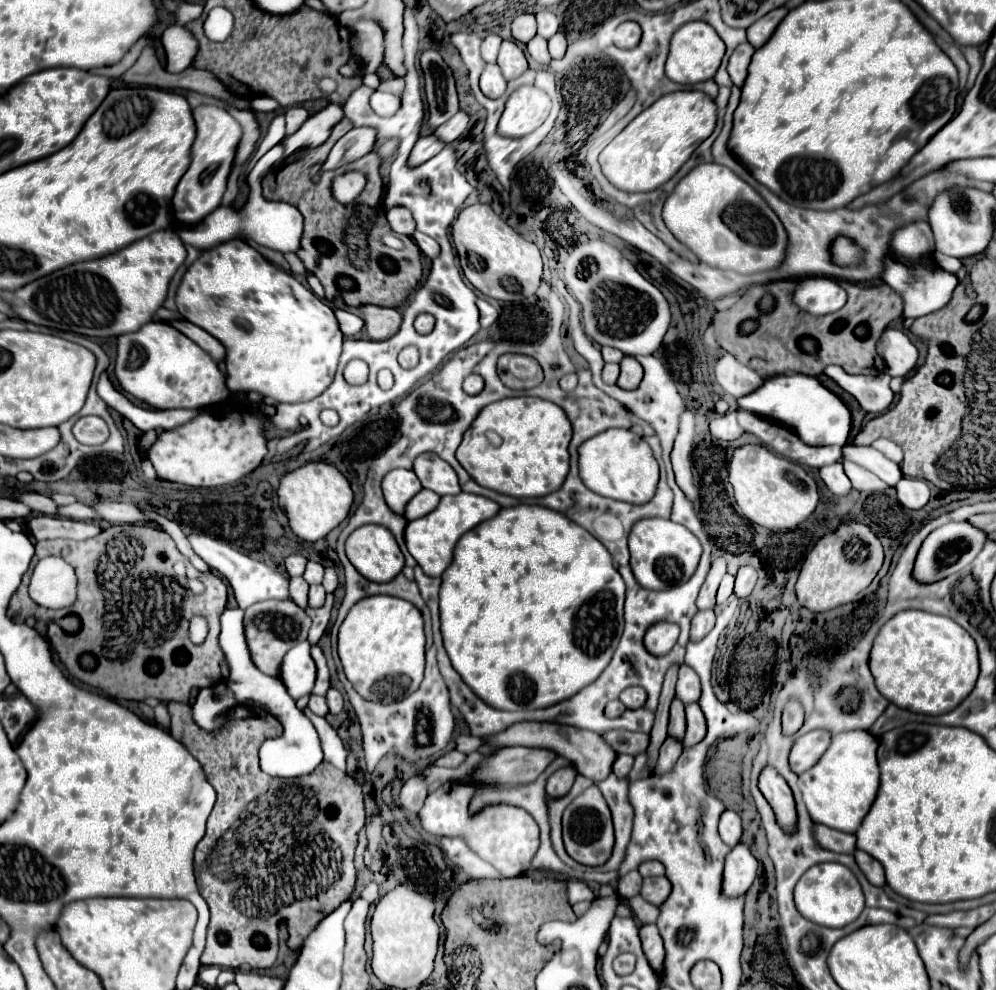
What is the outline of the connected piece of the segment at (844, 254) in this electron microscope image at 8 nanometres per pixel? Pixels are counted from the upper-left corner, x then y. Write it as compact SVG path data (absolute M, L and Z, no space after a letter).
M839 236L832 244L831 252L834 252L834 262L839 266L859 265L863 251L852 240Z

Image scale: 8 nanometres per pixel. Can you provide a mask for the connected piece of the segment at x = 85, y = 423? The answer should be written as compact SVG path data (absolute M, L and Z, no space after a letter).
M82 416L74 424L74 436L82 444L102 444L108 440L108 426L100 416Z

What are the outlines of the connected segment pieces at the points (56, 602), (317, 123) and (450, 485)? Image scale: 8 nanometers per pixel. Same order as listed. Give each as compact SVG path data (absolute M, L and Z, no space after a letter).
M48 556L36 564L28 592L36 604L50 610L60 610L74 604L76 584L78 578L74 568L62 558Z
M328 104L326 108L322 108L320 112L310 116L308 122L304 122L304 126L300 126L300 130L296 130L296 134L290 134L280 140L280 144L284 146L284 156L290 156L302 148L316 148L316 146L324 144L328 140L328 136L332 134L332 128L342 118L344 118L342 106Z
M432 452L418 454L412 470L414 474L418 474L424 488L434 490L440 496L460 492L460 484L454 468L448 462L444 462L438 454L432 454Z

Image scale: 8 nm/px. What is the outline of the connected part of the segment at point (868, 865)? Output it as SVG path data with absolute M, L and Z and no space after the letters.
M862 850L854 852L856 864L860 866L860 870L864 872L864 876L868 878L868 882L872 882L874 886L884 886L886 878L884 878L884 868L880 866L880 862L876 862L870 854L864 854Z

